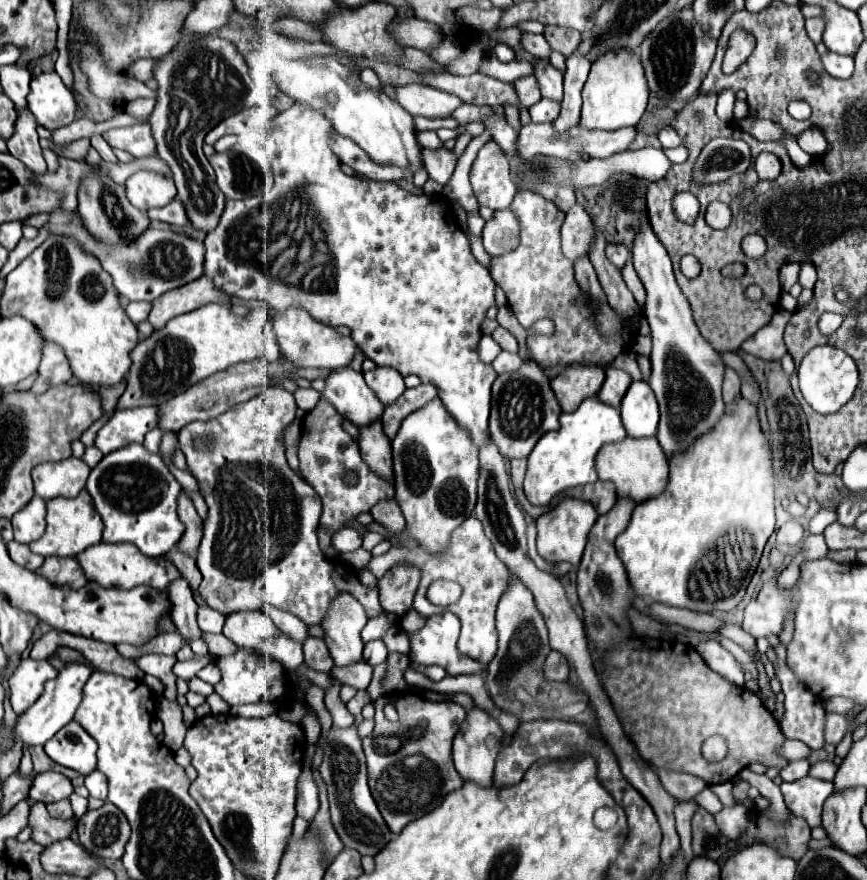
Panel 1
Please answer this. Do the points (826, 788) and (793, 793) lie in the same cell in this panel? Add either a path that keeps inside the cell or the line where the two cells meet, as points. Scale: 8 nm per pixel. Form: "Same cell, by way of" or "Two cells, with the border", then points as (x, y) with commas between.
Same cell, by way of (809, 787)

